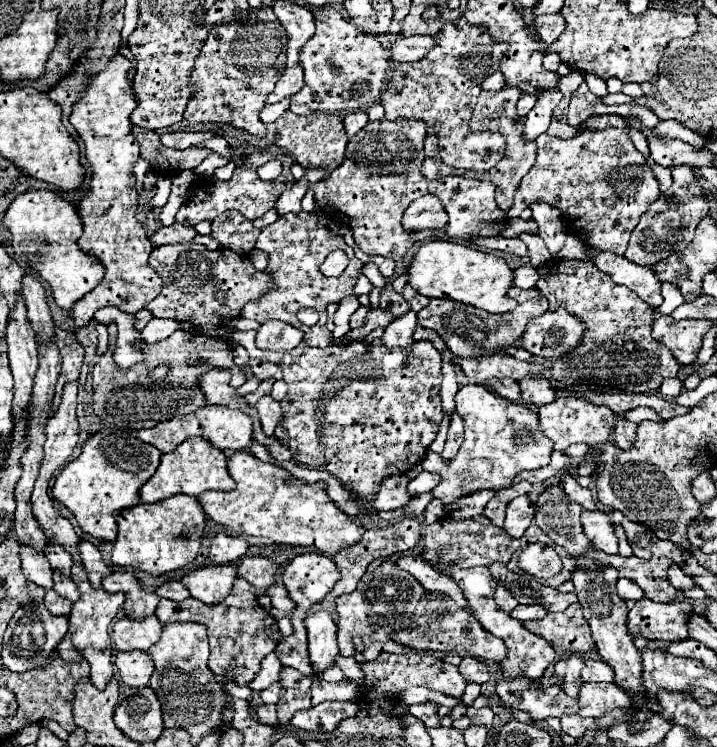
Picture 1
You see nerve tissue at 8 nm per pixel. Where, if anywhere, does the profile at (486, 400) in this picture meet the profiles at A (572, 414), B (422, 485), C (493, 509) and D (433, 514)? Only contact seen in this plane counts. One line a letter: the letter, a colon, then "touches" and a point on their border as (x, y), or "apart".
A: touches (542, 430)
B: touches (435, 472)
C: touches (502, 488)
D: touches (441, 501)

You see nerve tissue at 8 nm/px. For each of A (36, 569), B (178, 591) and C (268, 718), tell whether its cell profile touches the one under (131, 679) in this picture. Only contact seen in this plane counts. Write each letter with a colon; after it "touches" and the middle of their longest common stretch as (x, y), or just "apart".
A: apart
B: apart
C: apart

